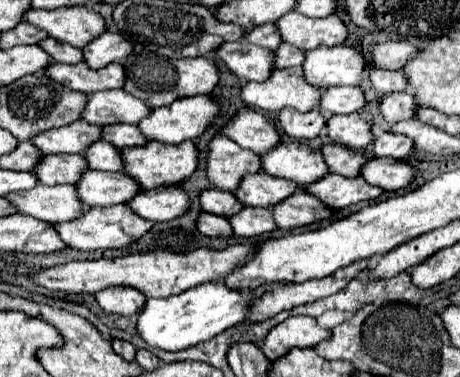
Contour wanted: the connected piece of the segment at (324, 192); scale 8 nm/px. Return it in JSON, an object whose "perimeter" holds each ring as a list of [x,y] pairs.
{"perimeter":[[[327,174],[327,176],[323,176],[323,180],[317,180],[317,184],[307,184],[307,188],[301,188],[301,190],[307,190],[307,194],[319,198],[323,204],[327,204],[329,208],[335,208],[335,210],[343,210],[343,208],[353,206],[361,200],[377,198],[383,192],[381,188],[367,184],[359,176],[357,178],[343,178],[343,176],[337,176],[337,174]]]}

